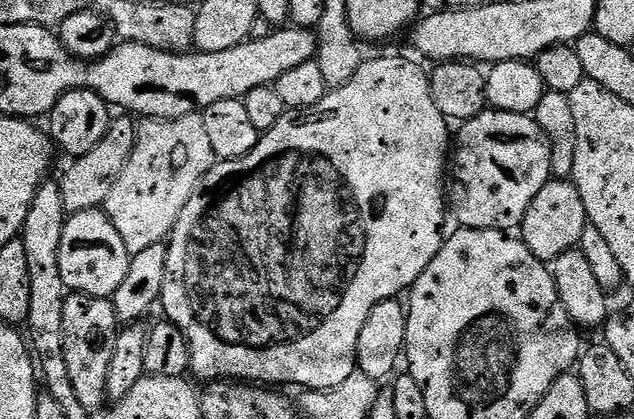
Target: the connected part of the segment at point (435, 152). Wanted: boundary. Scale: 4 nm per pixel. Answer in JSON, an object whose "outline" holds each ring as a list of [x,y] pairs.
{"outline":[[[373,57],[362,60],[359,71],[338,89],[329,89],[319,103],[315,103],[306,109],[290,109],[285,112],[283,119],[271,127],[271,131],[260,134],[257,139],[257,145],[246,157],[240,157],[234,161],[217,161],[211,172],[199,183],[195,195],[187,199],[187,207],[183,207],[183,215],[173,228],[173,235],[169,238],[167,244],[169,254],[167,255],[167,275],[163,279],[163,291],[159,302],[160,308],[165,308],[164,316],[185,337],[189,345],[189,367],[192,376],[197,376],[201,383],[211,381],[220,381],[222,379],[232,379],[234,381],[243,381],[246,383],[260,383],[265,387],[285,387],[281,385],[302,385],[300,388],[305,391],[320,391],[323,389],[334,389],[339,387],[357,369],[357,344],[359,343],[359,331],[363,331],[363,323],[367,323],[367,315],[371,315],[371,310],[375,308],[375,303],[392,301],[400,298],[402,294],[413,288],[413,284],[427,271],[427,263],[435,259],[435,255],[441,249],[443,232],[441,228],[447,221],[447,162],[451,157],[451,128],[450,122],[435,107],[435,99],[431,99],[431,87],[429,86],[429,73],[421,70],[413,61],[408,61],[405,57]]]}

